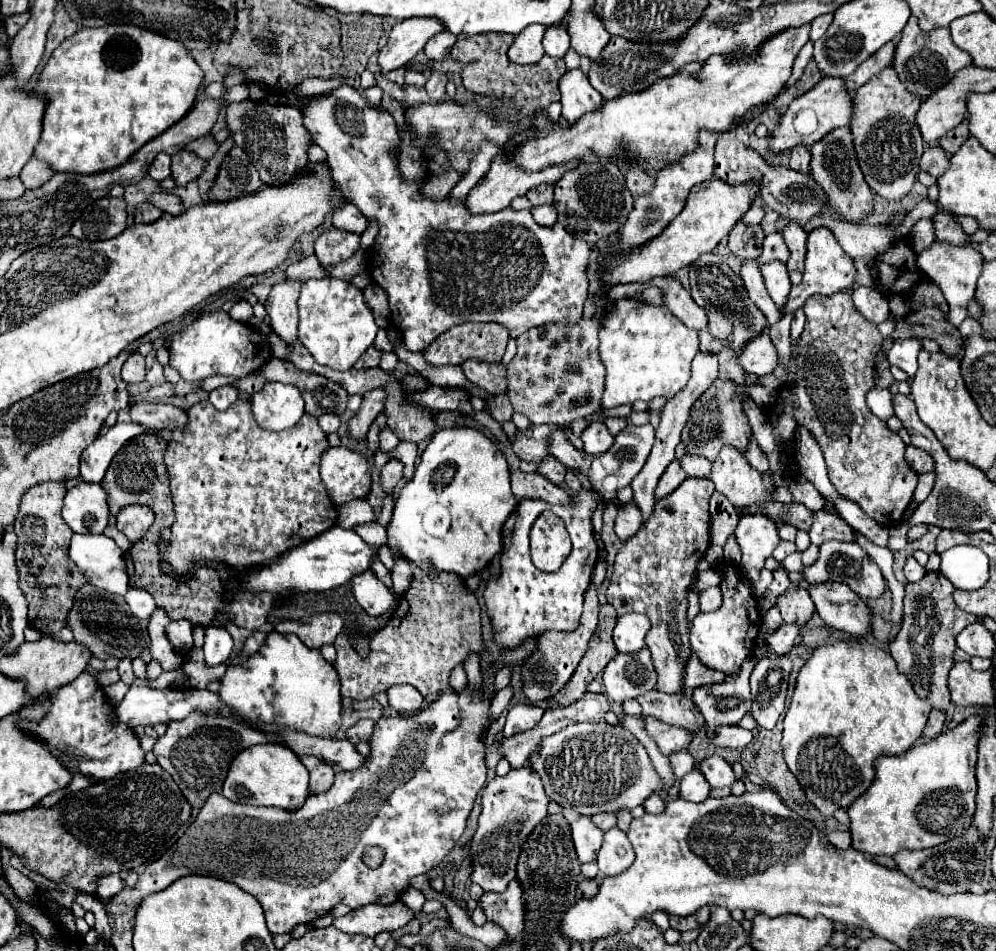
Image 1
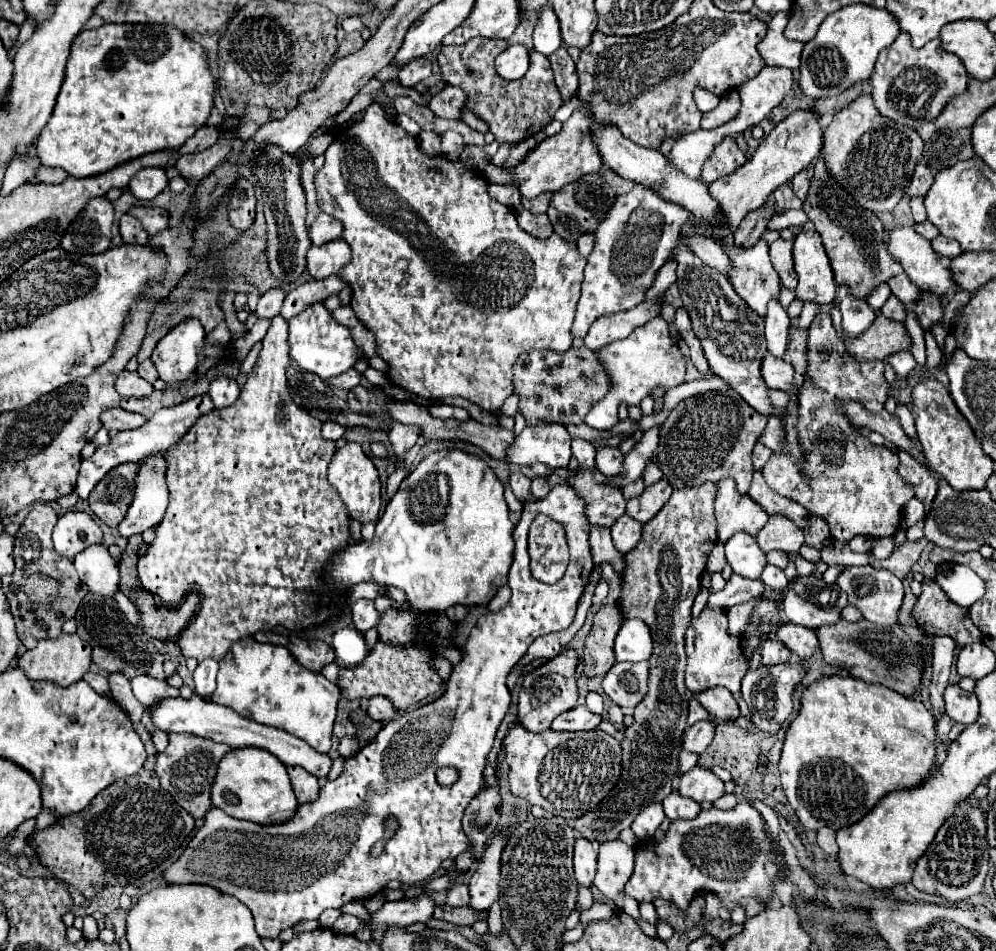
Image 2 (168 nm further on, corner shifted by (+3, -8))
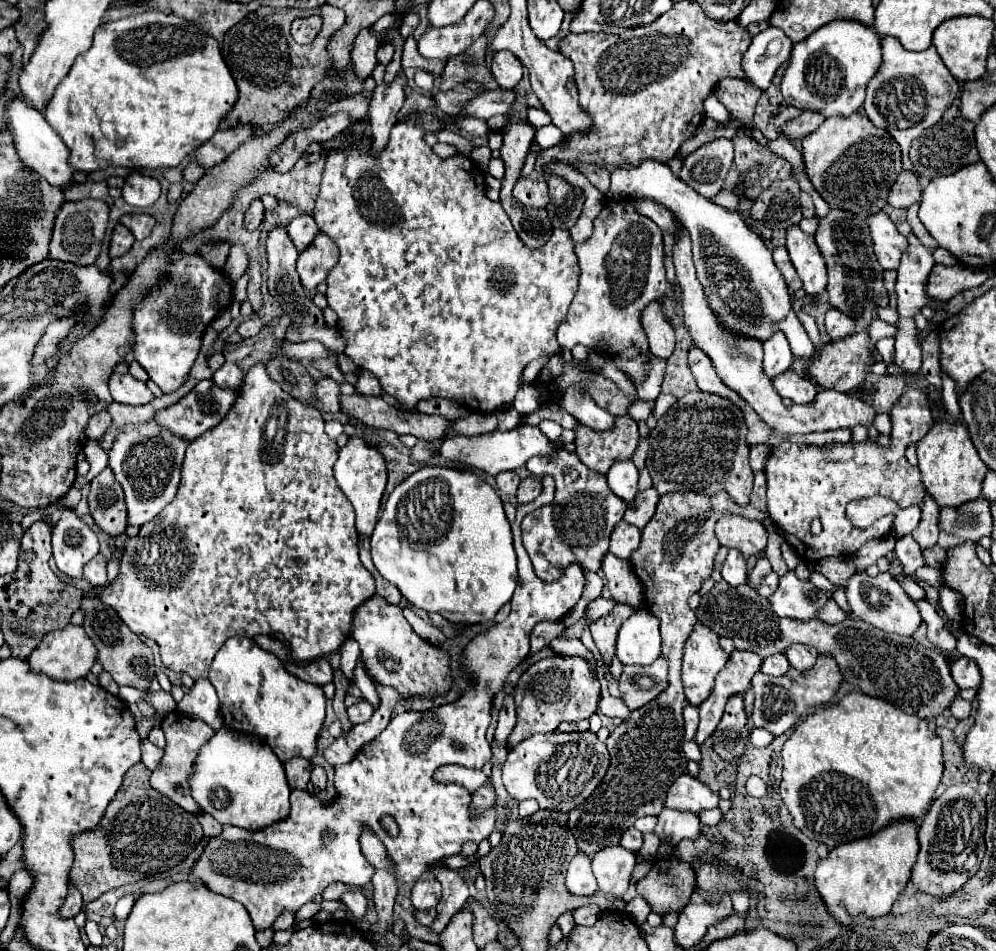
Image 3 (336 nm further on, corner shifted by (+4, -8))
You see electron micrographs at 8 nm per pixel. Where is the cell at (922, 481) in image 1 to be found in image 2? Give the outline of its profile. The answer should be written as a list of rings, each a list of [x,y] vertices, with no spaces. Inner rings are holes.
[[[913,497],[905,507],[905,523],[915,525],[921,519],[923,519],[923,503],[919,503],[919,499]]]

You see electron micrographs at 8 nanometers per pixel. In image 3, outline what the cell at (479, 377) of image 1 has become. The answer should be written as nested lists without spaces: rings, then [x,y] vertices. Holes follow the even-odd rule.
[[[420,115],[414,121],[396,123],[390,133],[388,145],[382,151],[378,151],[378,155],[374,155],[374,151],[370,151],[370,149],[368,151],[362,151],[362,149],[332,151],[326,155],[326,167],[322,173],[320,193],[316,199],[314,213],[312,213],[318,227],[340,249],[340,261],[328,275],[326,297],[328,297],[328,305],[338,313],[338,331],[346,339],[346,355],[358,367],[374,373],[374,377],[380,381],[382,389],[388,395],[396,397],[400,403],[404,403],[408,409],[414,409],[420,399],[444,397],[444,399],[464,403],[468,409],[478,411],[478,413],[494,413],[502,405],[510,405],[514,401],[522,371],[530,361],[560,353],[556,331],[558,331],[558,323],[562,323],[562,319],[566,319],[566,311],[570,309],[570,303],[578,291],[578,259],[574,255],[572,237],[564,229],[554,229],[552,239],[540,249],[526,247],[518,239],[504,207],[498,201],[492,201],[486,197],[484,173],[476,167],[476,163],[464,155],[454,155],[454,157],[442,159],[424,143],[422,135],[429,134],[431,129],[440,130],[443,128],[436,117]]]

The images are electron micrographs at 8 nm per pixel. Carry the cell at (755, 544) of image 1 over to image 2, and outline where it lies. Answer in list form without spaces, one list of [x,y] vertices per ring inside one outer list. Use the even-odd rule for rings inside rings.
[[[733,535],[725,543],[725,555],[733,573],[747,579],[759,579],[763,567],[767,565],[765,553],[751,535]]]

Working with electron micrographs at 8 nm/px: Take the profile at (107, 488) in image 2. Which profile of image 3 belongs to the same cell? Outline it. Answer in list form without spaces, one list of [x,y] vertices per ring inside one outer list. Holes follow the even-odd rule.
[[[106,467],[98,477],[90,483],[88,493],[90,515],[94,517],[96,525],[106,531],[108,535],[122,535],[126,531],[126,503],[124,491],[120,483],[114,479],[110,467]]]

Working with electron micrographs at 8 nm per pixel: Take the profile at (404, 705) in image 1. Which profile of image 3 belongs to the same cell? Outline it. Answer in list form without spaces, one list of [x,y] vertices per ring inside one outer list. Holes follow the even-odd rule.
[[[362,699],[360,703],[348,707],[348,717],[350,717],[350,721],[352,721],[354,725],[368,721],[368,719],[372,717],[372,713],[374,713],[374,707],[372,707],[366,699]]]

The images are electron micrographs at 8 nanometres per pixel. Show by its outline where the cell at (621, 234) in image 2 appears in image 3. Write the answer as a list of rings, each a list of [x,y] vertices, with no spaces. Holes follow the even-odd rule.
[[[634,199],[606,201],[600,215],[594,219],[592,237],[576,245],[580,263],[580,289],[570,305],[566,321],[558,327],[558,343],[562,349],[586,345],[604,355],[618,355],[628,345],[648,347],[648,339],[640,325],[642,309],[654,301],[664,301],[664,313],[672,317],[674,287],[666,281],[662,231],[654,221],[634,211]]]

